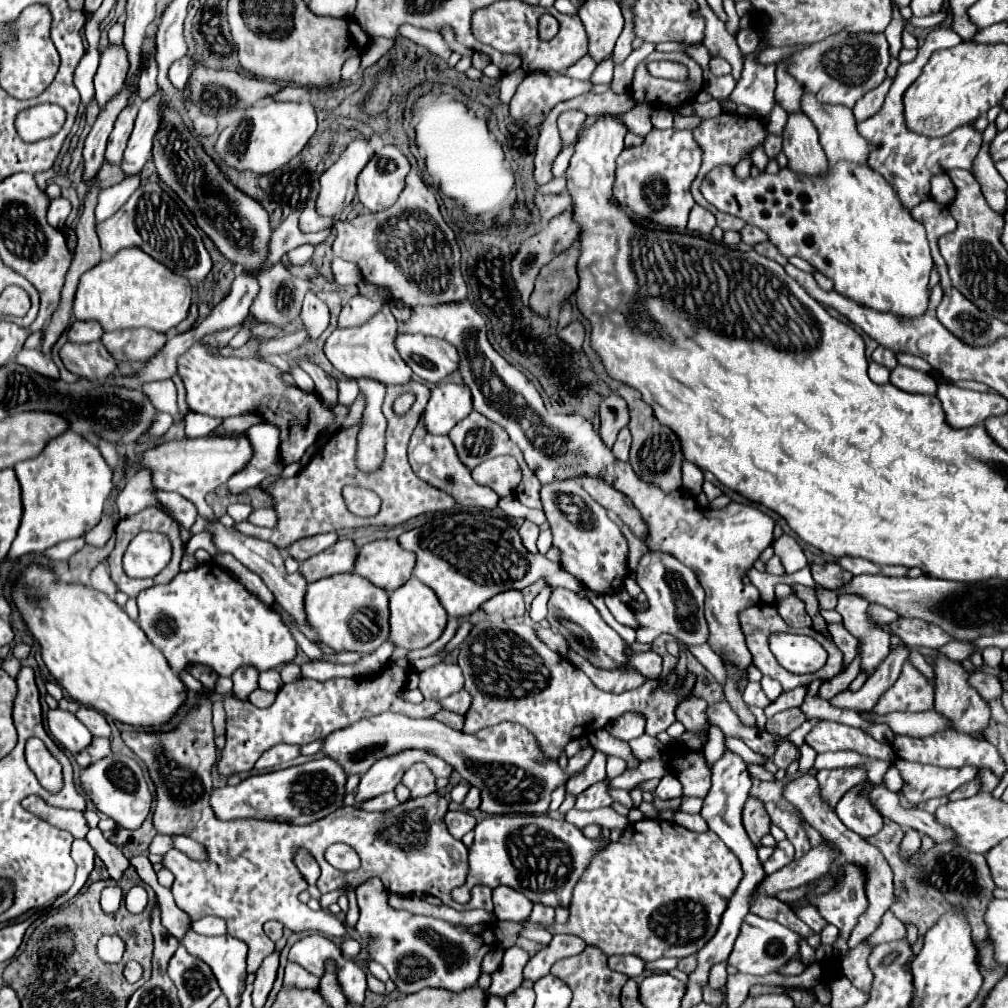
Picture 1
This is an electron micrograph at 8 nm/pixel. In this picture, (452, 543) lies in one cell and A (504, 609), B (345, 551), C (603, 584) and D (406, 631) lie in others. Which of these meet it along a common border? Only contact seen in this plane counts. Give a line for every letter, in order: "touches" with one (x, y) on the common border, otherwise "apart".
A: touches (498, 594)
B: apart
C: touches (572, 575)
D: touches (434, 592)

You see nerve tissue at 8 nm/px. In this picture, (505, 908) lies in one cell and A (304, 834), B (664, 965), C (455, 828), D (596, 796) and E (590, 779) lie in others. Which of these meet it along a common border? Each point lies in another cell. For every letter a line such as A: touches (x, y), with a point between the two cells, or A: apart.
A: touches (492, 900)
B: apart
C: apart
D: apart
E: apart

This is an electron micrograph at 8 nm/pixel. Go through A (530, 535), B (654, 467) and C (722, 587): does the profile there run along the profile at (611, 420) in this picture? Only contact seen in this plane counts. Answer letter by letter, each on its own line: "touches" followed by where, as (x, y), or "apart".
A: apart
B: touches (626, 404)
C: touches (601, 439)

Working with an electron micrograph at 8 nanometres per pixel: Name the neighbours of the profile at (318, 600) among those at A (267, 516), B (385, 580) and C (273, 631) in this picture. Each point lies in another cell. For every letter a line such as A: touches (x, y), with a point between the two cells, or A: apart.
A: apart
B: touches (371, 582)
C: apart

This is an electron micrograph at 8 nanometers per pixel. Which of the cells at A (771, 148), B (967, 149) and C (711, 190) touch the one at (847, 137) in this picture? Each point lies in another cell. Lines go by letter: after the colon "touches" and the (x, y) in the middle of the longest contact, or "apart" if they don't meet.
A: apart
B: touches (864, 140)
C: touches (848, 160)

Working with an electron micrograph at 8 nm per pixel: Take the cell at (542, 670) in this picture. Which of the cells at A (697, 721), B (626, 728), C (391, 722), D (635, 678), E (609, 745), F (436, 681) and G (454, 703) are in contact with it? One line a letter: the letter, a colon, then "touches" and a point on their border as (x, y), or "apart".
A: touches (678, 705)
B: touches (633, 713)
C: touches (520, 724)
D: touches (596, 686)
E: touches (595, 730)
F: touches (462, 674)
G: touches (471, 700)

